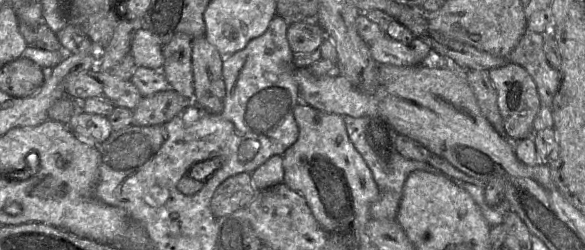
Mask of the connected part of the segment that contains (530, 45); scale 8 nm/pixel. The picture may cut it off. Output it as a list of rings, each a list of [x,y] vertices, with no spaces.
[[[526,28],[516,47],[509,53],[510,63],[523,67],[533,78],[541,105],[551,108],[560,87],[560,72],[553,69],[543,50],[544,35]]]

